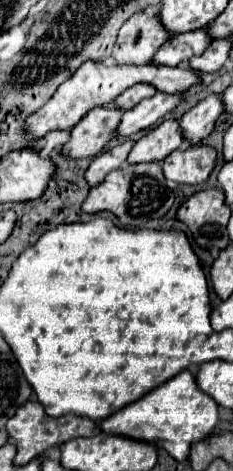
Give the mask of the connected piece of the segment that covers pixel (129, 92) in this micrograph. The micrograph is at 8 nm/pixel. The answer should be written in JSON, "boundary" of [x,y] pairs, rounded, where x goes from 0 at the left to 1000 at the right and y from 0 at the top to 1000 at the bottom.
{"boundary":[[[592,176],[592,180],[575,180],[567,189],[541,189],[524,202],[506,202],[506,206],[498,206],[498,223],[506,223],[515,231],[567,231],[567,227],[592,223],[609,210],[652,206],[661,197],[670,197],[670,189],[644,189],[644,180]]]}

